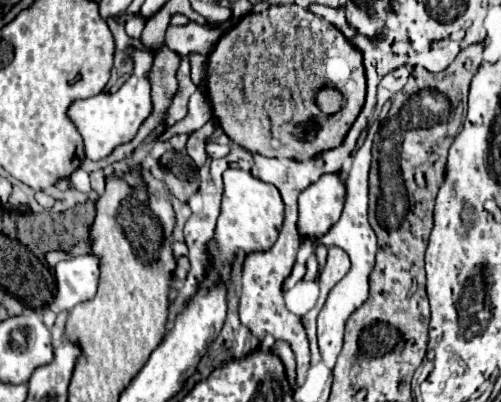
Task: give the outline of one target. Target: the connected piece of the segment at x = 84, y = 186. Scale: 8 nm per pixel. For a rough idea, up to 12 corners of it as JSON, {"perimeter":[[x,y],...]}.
{"perimeter":[[82,168],[70,176],[80,192],[92,192],[90,180]]}

